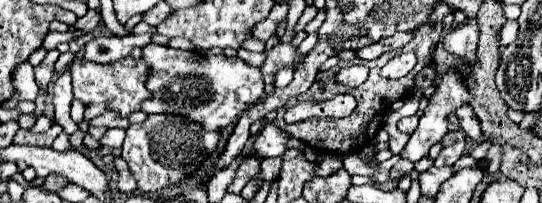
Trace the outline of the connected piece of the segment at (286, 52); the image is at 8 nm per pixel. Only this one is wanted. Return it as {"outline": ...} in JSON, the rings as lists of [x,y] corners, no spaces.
{"outline":[[[277,43],[273,49],[265,49],[263,69],[265,73],[277,73],[279,69],[291,65],[295,59],[295,47],[289,43]]]}

